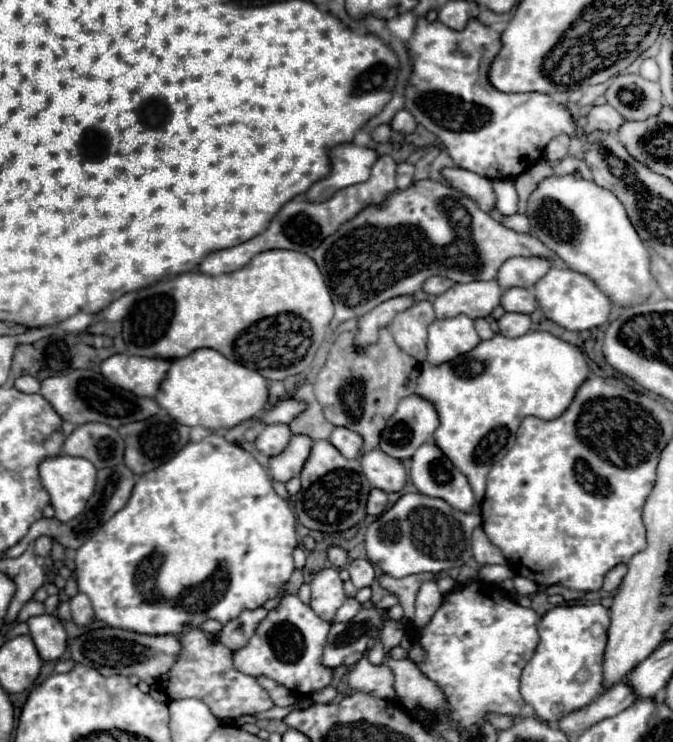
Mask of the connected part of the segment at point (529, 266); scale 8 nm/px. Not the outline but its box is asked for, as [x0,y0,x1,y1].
[497,257,551,289]

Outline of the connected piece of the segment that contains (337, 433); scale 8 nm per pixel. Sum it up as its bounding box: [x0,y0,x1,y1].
[329,427,363,459]

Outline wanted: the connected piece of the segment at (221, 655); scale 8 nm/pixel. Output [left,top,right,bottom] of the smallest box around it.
[159,629,273,719]

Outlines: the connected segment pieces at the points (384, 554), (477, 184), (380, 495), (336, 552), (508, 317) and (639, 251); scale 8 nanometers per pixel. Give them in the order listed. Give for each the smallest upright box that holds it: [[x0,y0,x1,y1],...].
[[367,493,479,577],[441,167,495,211],[367,489,387,515],[327,547,347,569],[497,313,531,339],[527,175,655,307]]

